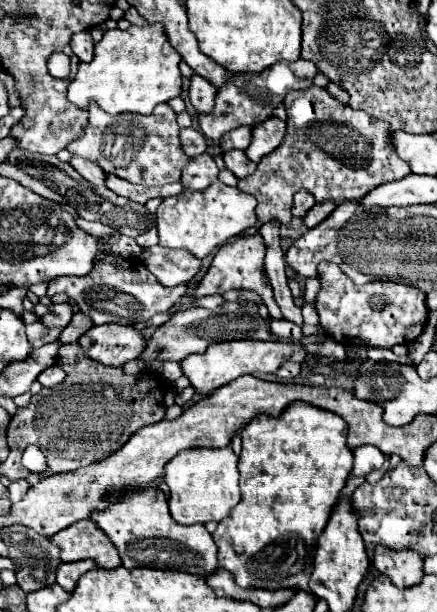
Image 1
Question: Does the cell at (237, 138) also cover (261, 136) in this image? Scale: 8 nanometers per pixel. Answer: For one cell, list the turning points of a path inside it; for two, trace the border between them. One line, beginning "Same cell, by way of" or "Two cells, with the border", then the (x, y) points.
Two cells, with the border (245, 150), (250, 146), (251, 143), (253, 126)

